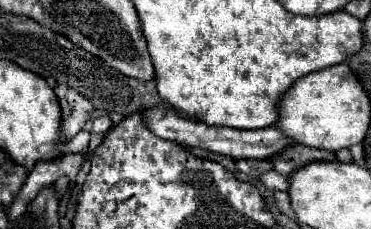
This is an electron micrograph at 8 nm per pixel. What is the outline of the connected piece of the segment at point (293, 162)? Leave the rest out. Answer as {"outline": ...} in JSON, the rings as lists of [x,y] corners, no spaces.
{"outline":[[[296,144],[294,148],[290,148],[290,150],[282,152],[282,154],[276,154],[270,160],[272,160],[276,172],[280,172],[284,176],[290,176],[292,172],[296,172],[298,168],[302,168],[302,166],[306,166],[310,162],[336,160],[336,154],[326,152],[326,150],[318,150],[318,148],[308,148],[308,146]]]}

